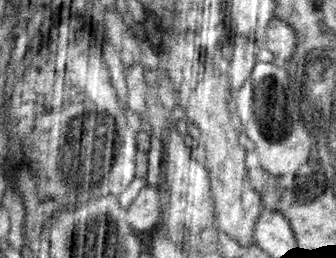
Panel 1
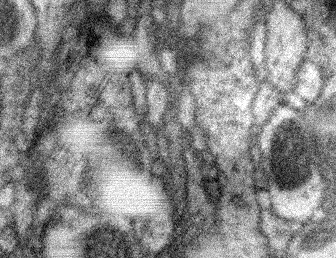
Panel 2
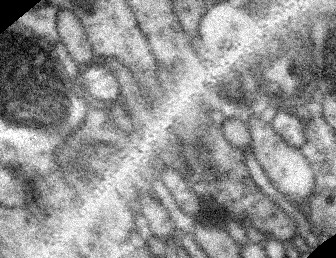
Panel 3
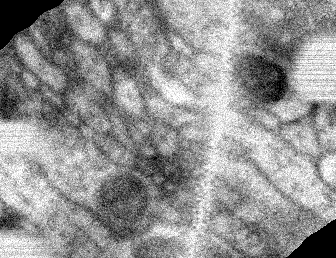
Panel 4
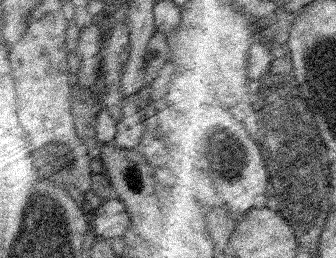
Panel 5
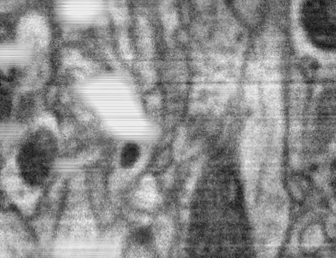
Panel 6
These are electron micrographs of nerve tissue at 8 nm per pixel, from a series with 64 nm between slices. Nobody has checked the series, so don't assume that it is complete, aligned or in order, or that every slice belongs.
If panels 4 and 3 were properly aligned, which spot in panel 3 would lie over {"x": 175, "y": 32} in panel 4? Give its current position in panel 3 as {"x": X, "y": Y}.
{"x": 261, "y": 165}

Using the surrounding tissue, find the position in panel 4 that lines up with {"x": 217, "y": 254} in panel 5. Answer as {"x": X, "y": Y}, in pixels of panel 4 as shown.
{"x": 321, "y": 165}

